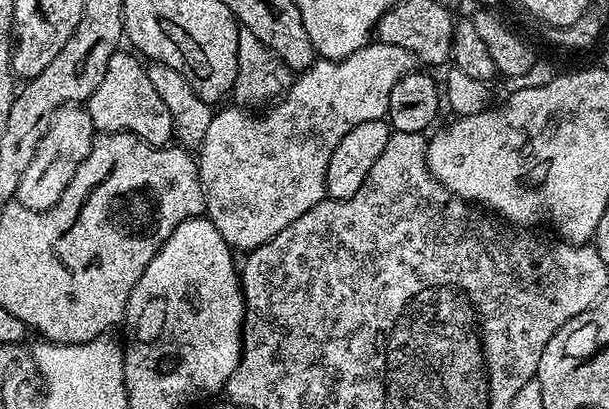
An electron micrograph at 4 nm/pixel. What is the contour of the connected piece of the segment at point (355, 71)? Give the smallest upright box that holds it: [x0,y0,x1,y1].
[196,39,416,251]

